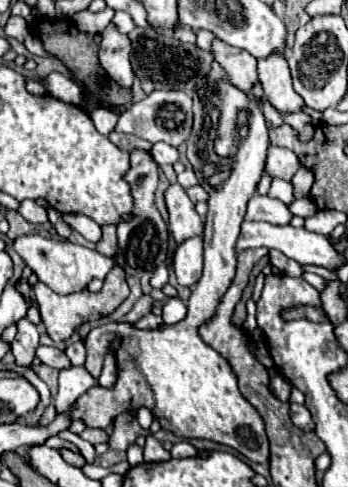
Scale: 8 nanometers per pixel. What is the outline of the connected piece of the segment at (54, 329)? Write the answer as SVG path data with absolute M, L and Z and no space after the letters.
M113 267L111 273L107 273L105 277L105 285L99 293L89 293L87 289L79 291L79 293L71 293L71 295L57 295L53 293L47 285L43 283L35 283L33 285L33 295L35 295L35 301L39 305L39 313L41 313L41 323L47 331L47 335L53 339L53 341L65 341L67 337L71 337L71 333L83 323L83 321L91 321L91 319L99 319L99 317L105 317L109 315L127 295L129 295L129 287L125 283L125 273L121 267Z

